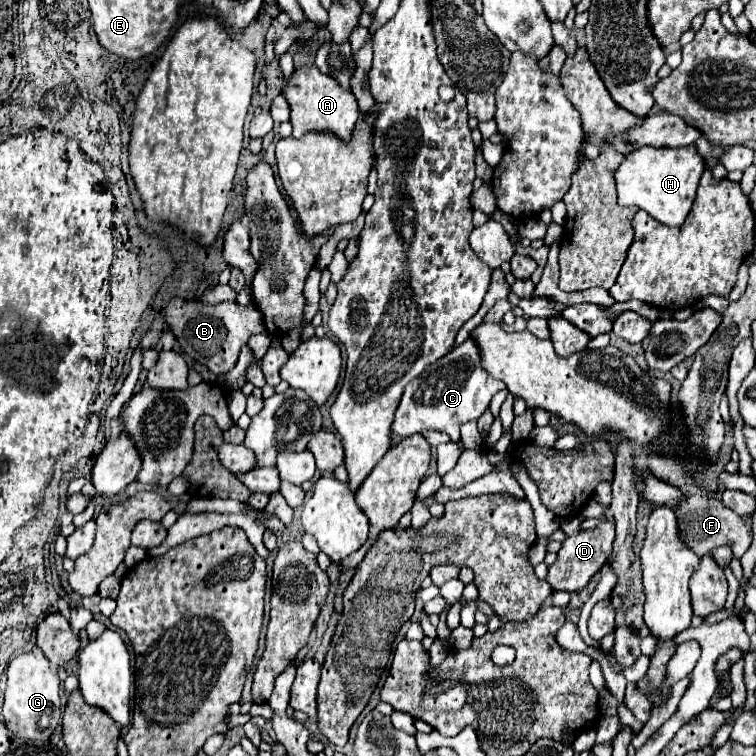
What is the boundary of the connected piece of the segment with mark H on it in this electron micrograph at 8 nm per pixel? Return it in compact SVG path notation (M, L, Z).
M694 146L686 148L638 148L626 156L616 168L614 180L620 206L638 206L668 226L680 226L696 198L696 188L702 172L706 170L702 156Z

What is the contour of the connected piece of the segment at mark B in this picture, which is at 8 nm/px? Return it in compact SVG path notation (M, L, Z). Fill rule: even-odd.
M174 298L166 306L166 322L174 336L178 338L186 356L194 362L204 364L212 374L226 374L236 366L242 346L252 334L264 330L264 318L260 310L252 306L240 306L238 302L220 302L220 304L202 304L198 300L180 300Z

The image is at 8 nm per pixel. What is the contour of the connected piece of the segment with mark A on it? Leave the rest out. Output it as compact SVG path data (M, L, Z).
M304 64L302 68L296 68L290 78L284 80L282 96L288 100L288 106L292 110L290 124L292 124L292 138L300 138L306 132L318 132L318 130L330 130L340 140L350 140L354 124L360 116L358 102L350 90L342 90L340 84L334 82L334 78L328 78L326 74L320 74L314 64Z

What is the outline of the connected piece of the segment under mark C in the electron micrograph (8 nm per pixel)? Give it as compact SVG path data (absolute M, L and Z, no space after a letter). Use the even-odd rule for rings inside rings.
M466 340L454 350L450 350L444 358L432 362L424 374L408 382L400 406L396 408L394 422L392 422L392 434L400 438L408 438L416 432L424 430L438 430L446 432L452 442L458 442L460 438L460 426L470 420L478 420L484 410L488 410L492 396L504 390L504 382L492 378L482 366L480 366L480 352L474 344L474 340Z

